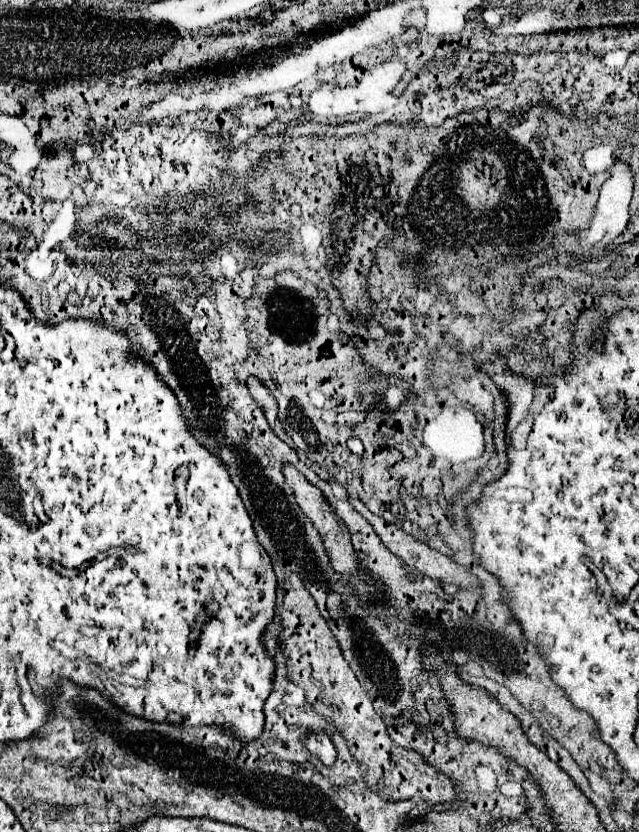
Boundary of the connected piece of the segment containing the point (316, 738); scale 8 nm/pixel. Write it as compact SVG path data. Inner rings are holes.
M310 731L304 735L304 747L308 753L318 757L326 767L332 767L334 761L338 759L338 751L332 743L332 737L326 731Z

